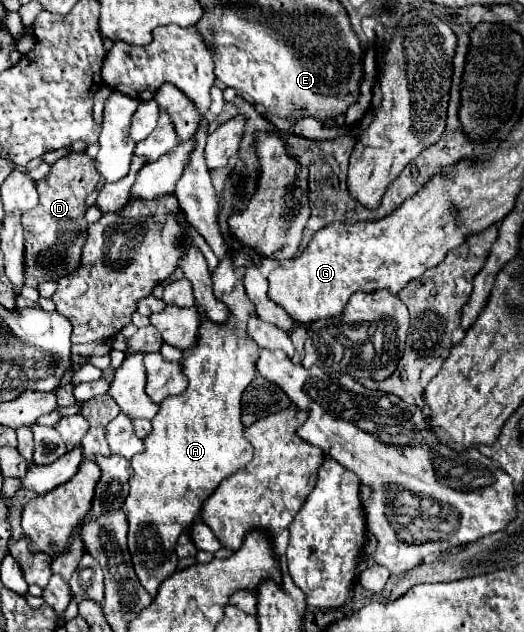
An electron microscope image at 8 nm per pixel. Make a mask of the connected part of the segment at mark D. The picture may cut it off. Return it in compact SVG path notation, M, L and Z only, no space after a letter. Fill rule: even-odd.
M71 152L59 158L45 180L37 182L39 204L33 210L23 212L25 228L25 286L39 288L43 282L57 282L59 278L75 272L81 262L81 248L87 238L85 198L97 188L101 176L95 168L95 160L85 152Z

